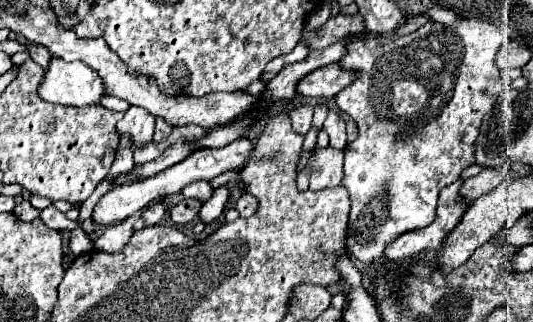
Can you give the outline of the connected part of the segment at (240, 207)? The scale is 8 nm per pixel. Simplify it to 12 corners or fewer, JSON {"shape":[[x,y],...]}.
{"shape":[[244,193],[236,203],[240,217],[256,211],[256,199]]}

